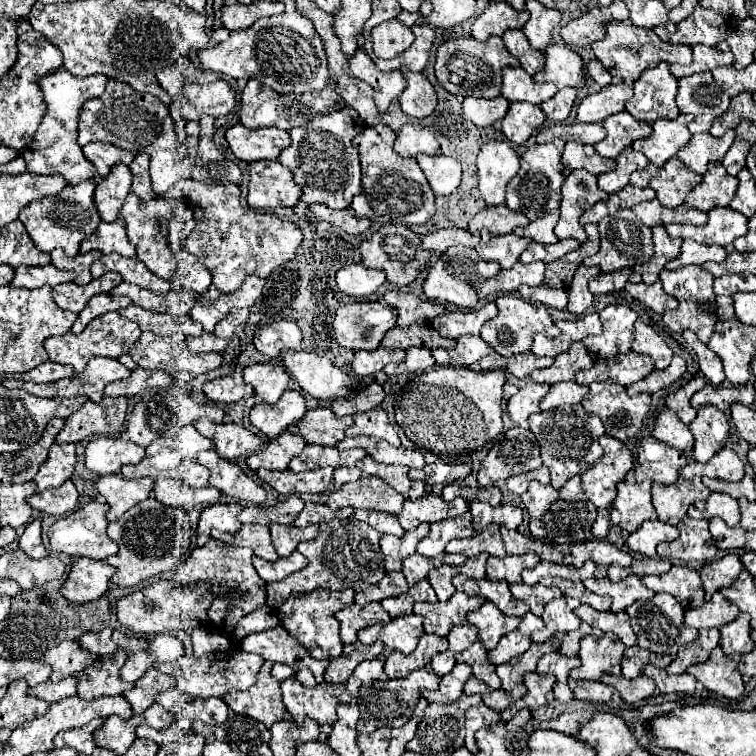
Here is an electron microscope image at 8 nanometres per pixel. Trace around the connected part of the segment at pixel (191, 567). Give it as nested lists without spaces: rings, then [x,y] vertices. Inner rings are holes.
[[[210,540],[202,548],[194,548],[190,556],[176,568],[176,574],[172,576],[174,586],[190,586],[190,584],[206,584],[212,594],[212,606],[208,610],[208,618],[216,632],[232,640],[232,646],[240,646],[240,640],[234,634],[234,628],[238,622],[254,612],[256,608],[266,606],[266,582],[258,578],[258,572],[252,566],[252,550],[250,548],[238,548],[238,546],[226,546],[218,540]]]

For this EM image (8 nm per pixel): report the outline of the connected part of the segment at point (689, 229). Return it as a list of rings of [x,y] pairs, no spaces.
[[[714,208],[708,212],[708,222],[704,226],[682,226],[682,224],[668,224],[666,232],[672,238],[690,238],[702,244],[718,244],[728,246],[734,238],[744,236],[748,232],[748,220],[744,214],[738,214],[732,208]]]

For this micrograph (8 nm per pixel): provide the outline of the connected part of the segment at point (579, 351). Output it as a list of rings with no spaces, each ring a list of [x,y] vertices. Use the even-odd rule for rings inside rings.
[[[576,342],[570,346],[566,354],[558,354],[556,362],[546,368],[546,370],[534,370],[530,378],[534,382],[546,382],[546,384],[556,384],[556,382],[570,382],[574,380],[574,374],[582,368],[590,368],[594,362],[588,356],[586,346],[582,342]]]

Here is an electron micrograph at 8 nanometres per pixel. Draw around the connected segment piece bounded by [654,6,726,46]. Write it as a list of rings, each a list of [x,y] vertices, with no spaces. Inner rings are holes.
[[[696,6],[692,16],[678,22],[676,28],[678,30],[674,34],[668,32],[666,28],[656,28],[654,32],[664,42],[688,44],[688,46],[694,46],[694,44],[716,46],[718,42],[722,42],[722,38],[726,38],[726,20],[718,12],[702,6]]]

